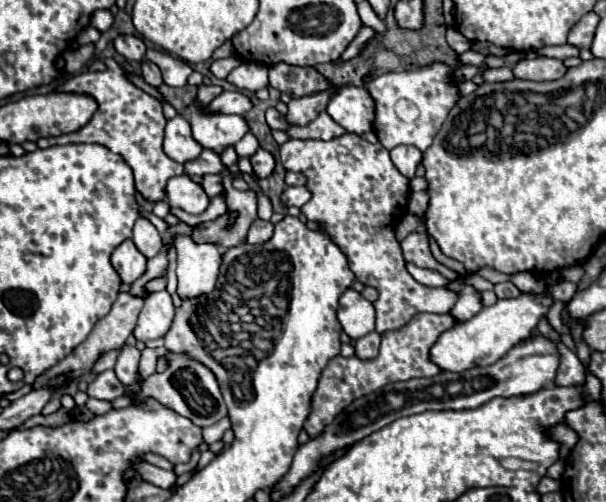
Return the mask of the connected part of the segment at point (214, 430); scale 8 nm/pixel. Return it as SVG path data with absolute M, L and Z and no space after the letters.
M229 417L221 419L219 423L215 423L215 425L211 425L211 427L205 427L205 429L203 429L203 439L205 439L205 443L207 443L207 441L209 441L209 443L219 441L219 439L223 437L223 433L225 433L229 427L231 427Z

